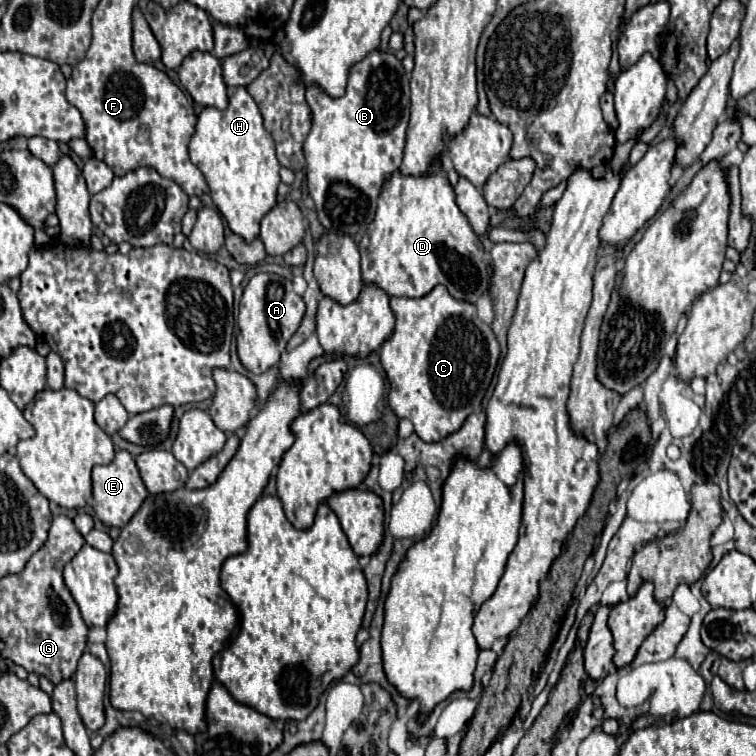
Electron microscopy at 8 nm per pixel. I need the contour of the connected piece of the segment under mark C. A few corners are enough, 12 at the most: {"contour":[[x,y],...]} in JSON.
{"contour":[[443,285],[391,297],[389,407],[437,443],[491,385],[499,341]]}

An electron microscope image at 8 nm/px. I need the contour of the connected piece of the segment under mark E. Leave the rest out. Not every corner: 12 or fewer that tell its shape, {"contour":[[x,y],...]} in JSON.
{"contour":[[117,451],[93,469],[93,511],[125,527],[145,501],[135,459]]}

